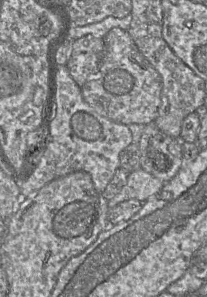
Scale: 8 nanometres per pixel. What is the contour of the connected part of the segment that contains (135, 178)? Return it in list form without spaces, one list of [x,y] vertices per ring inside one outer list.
[[[139,168],[128,174],[123,188],[108,200],[109,209],[111,210],[119,203],[129,199],[136,199],[143,203],[158,194],[163,186],[164,182]]]

